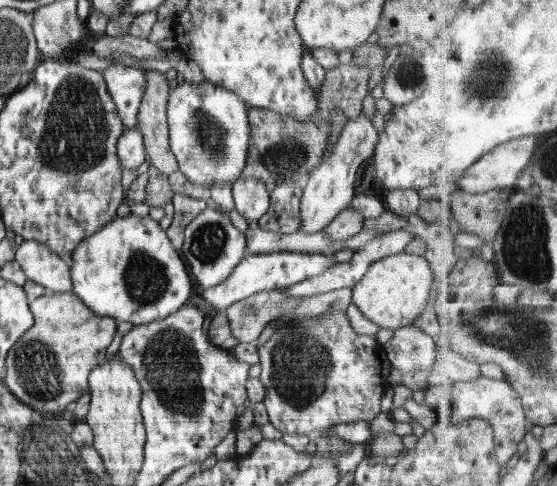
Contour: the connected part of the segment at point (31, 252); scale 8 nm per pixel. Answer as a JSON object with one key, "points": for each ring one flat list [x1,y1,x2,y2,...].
{"points":[[23,240,17,247,19,262,27,280,38,282,50,293,71,292,71,263,37,240]]}

